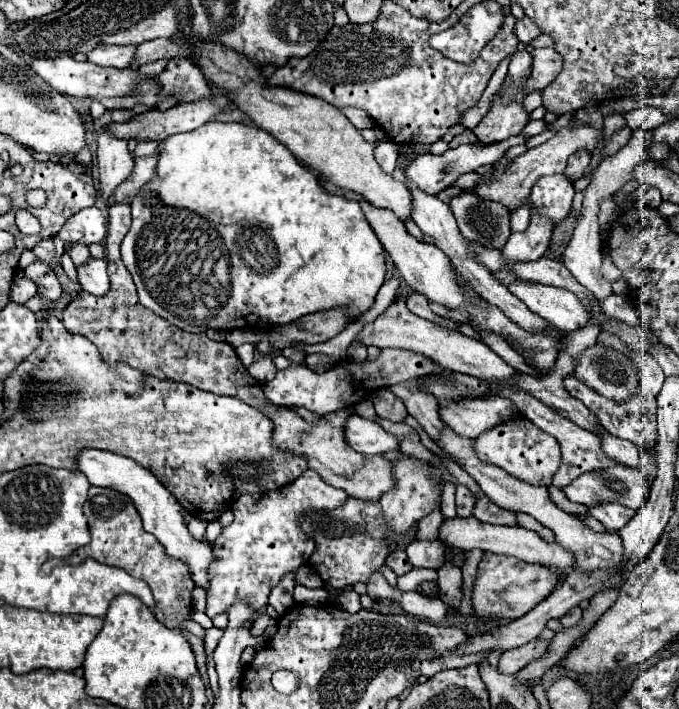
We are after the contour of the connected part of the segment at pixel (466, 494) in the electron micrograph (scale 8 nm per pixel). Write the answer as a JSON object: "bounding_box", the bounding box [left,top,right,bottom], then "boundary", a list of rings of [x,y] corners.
{"bounding_box":[457,486,475,518],"boundary":[[[457,486],[457,516],[459,518],[467,518],[471,516],[475,506],[475,496],[465,488],[465,486]]]}

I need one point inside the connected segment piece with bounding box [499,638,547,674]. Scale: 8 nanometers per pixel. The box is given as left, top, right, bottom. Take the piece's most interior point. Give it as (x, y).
(512, 661)

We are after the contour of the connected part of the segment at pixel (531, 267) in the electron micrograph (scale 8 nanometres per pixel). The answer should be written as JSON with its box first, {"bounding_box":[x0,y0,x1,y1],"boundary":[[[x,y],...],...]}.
{"bounding_box":[511,256,595,314],"boundary":[[[543,256],[539,260],[535,260],[535,262],[519,262],[519,266],[511,266],[511,270],[515,270],[515,276],[519,280],[571,290],[579,298],[579,302],[583,302],[587,306],[587,312],[591,314],[595,298],[591,296],[591,292],[585,286],[581,286],[571,276],[571,272],[563,266],[561,260],[551,260],[551,258]]]}

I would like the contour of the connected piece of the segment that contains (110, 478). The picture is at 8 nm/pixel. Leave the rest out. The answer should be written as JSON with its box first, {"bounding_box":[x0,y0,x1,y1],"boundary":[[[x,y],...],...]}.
{"bounding_box":[77,448,215,590],"boundary":[[[91,448],[83,450],[79,454],[77,464],[79,464],[79,470],[87,476],[89,484],[113,488],[113,490],[129,496],[131,502],[135,504],[139,516],[143,518],[143,528],[163,544],[165,552],[171,558],[179,558],[179,560],[187,562],[195,586],[207,590],[207,566],[215,560],[213,546],[207,540],[197,540],[191,536],[191,532],[187,530],[187,524],[183,520],[183,516],[185,516],[183,506],[147,468],[143,468],[141,464],[137,464],[135,460],[129,460],[125,456],[119,456],[113,452],[103,452],[103,450],[91,450]]]}

